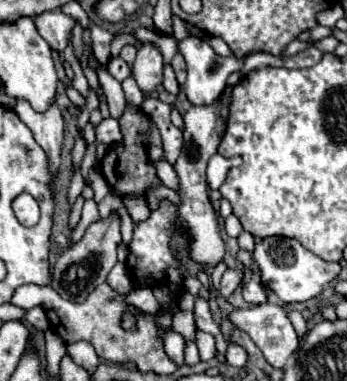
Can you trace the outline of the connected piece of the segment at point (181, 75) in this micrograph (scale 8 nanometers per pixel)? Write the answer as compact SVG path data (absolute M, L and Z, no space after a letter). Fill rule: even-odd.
M180 53L174 55L172 59L172 67L176 71L176 79L178 79L178 85L184 87L184 81L186 81L186 63L184 63L184 57Z

